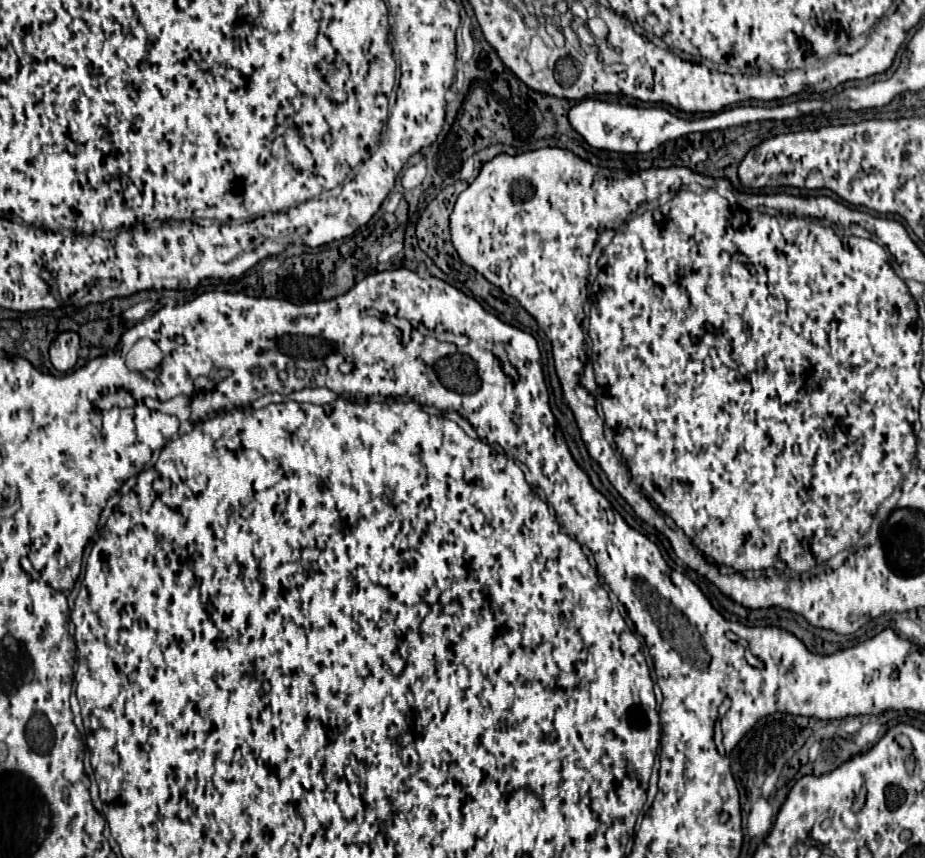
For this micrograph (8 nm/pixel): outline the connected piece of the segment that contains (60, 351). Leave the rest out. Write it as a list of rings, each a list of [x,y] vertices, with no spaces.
[[[74,332],[60,334],[50,346],[52,366],[60,372],[68,372],[70,368],[74,368],[74,364],[78,360],[78,350],[80,350],[78,334],[74,334]]]

